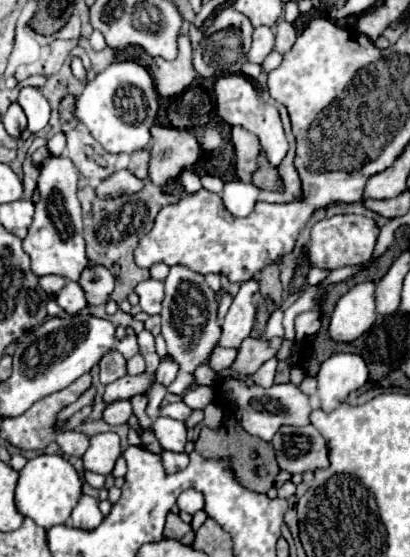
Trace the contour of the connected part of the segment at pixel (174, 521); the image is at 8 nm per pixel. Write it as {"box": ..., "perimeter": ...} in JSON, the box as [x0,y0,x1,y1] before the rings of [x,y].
{"box":[165,514,191,540],"perimeter":[[[167,514],[167,524],[165,524],[165,538],[181,540],[187,532],[191,530],[189,524],[185,524],[177,514]]]}

